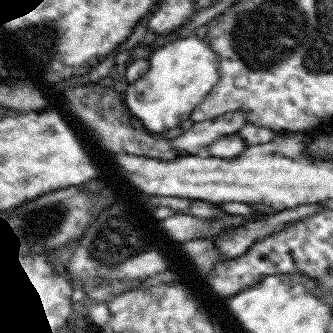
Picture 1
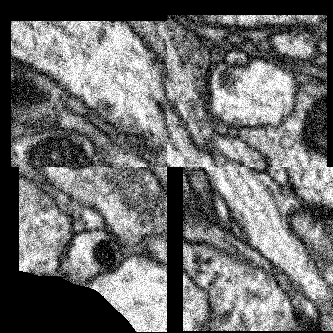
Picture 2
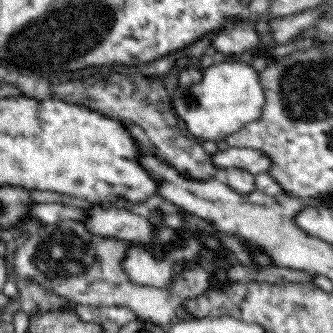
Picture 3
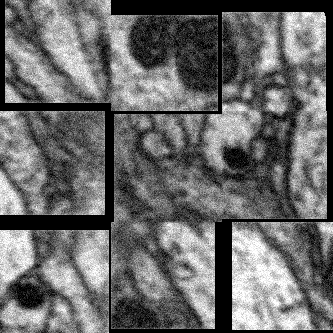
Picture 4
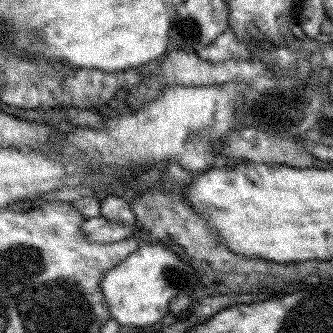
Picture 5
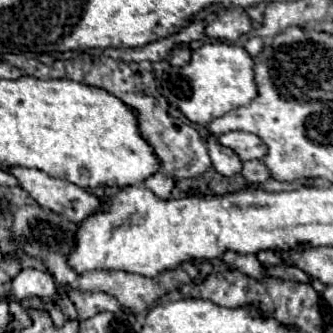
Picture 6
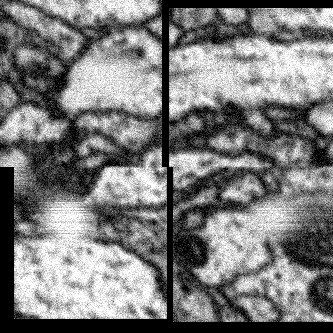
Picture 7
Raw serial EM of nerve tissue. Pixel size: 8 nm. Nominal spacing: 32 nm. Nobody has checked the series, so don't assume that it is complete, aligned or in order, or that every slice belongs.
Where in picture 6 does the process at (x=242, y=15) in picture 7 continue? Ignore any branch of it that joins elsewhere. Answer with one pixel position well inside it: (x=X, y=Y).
(x=226, y=163)

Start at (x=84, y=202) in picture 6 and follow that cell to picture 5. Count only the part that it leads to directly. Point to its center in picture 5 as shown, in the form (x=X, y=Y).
(x=247, y=144)

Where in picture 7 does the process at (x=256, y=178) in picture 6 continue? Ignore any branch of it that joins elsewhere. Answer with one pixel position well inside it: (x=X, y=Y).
(x=263, y=23)

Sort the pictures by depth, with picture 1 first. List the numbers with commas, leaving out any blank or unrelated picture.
1, 2, 3, 4, 5, 6, 7

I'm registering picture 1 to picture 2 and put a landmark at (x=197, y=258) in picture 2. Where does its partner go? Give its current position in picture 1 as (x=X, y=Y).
(x=261, y=258)

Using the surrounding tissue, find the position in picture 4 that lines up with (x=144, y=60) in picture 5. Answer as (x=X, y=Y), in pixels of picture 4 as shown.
(x=33, y=243)

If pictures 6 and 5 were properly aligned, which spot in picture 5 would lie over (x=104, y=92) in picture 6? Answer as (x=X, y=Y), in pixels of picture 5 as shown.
(x=247, y=258)

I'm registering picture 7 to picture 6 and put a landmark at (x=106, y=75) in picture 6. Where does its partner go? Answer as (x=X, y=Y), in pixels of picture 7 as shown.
(x=123, y=234)

